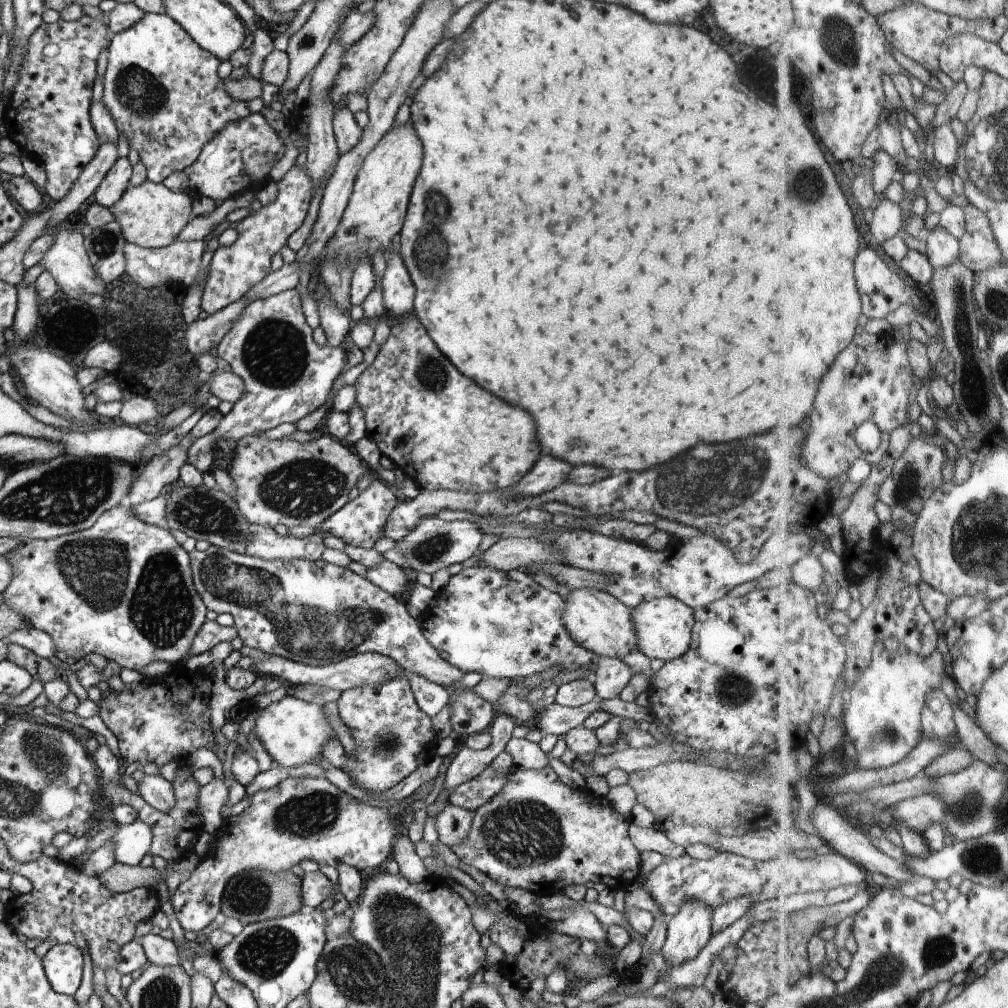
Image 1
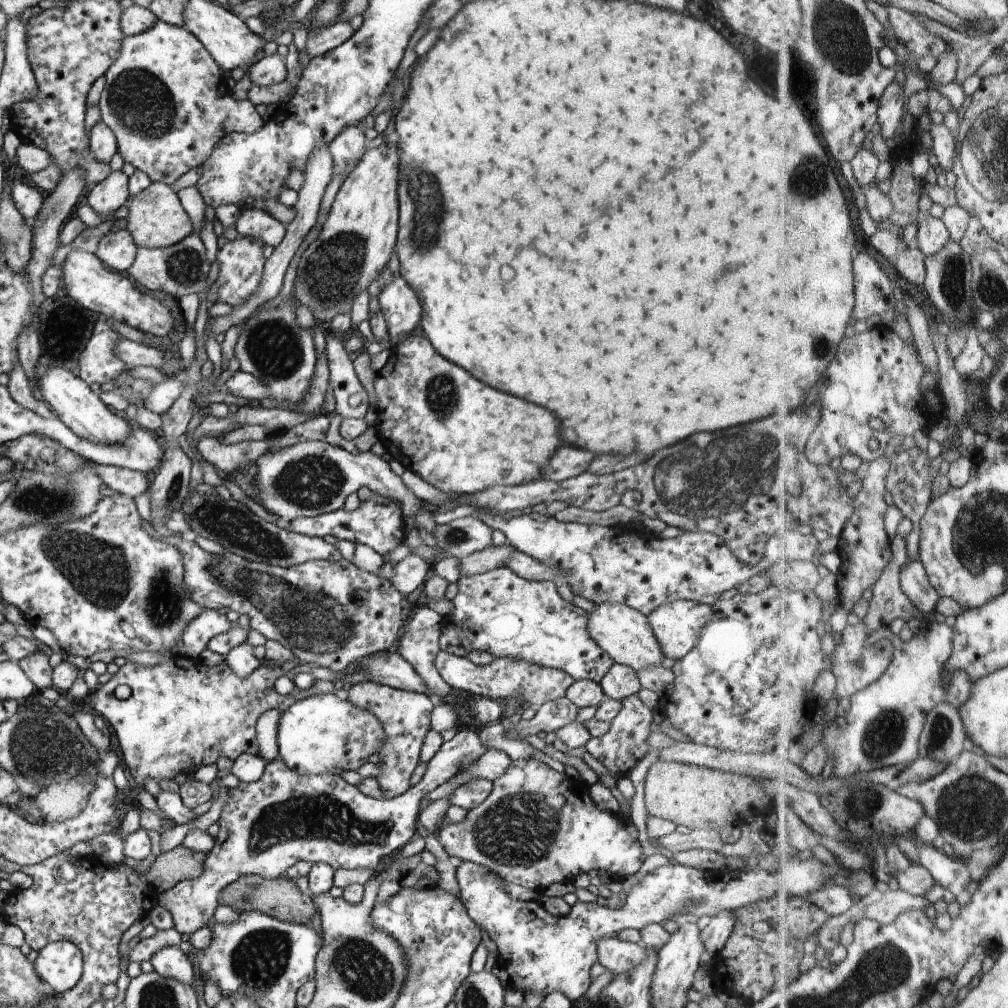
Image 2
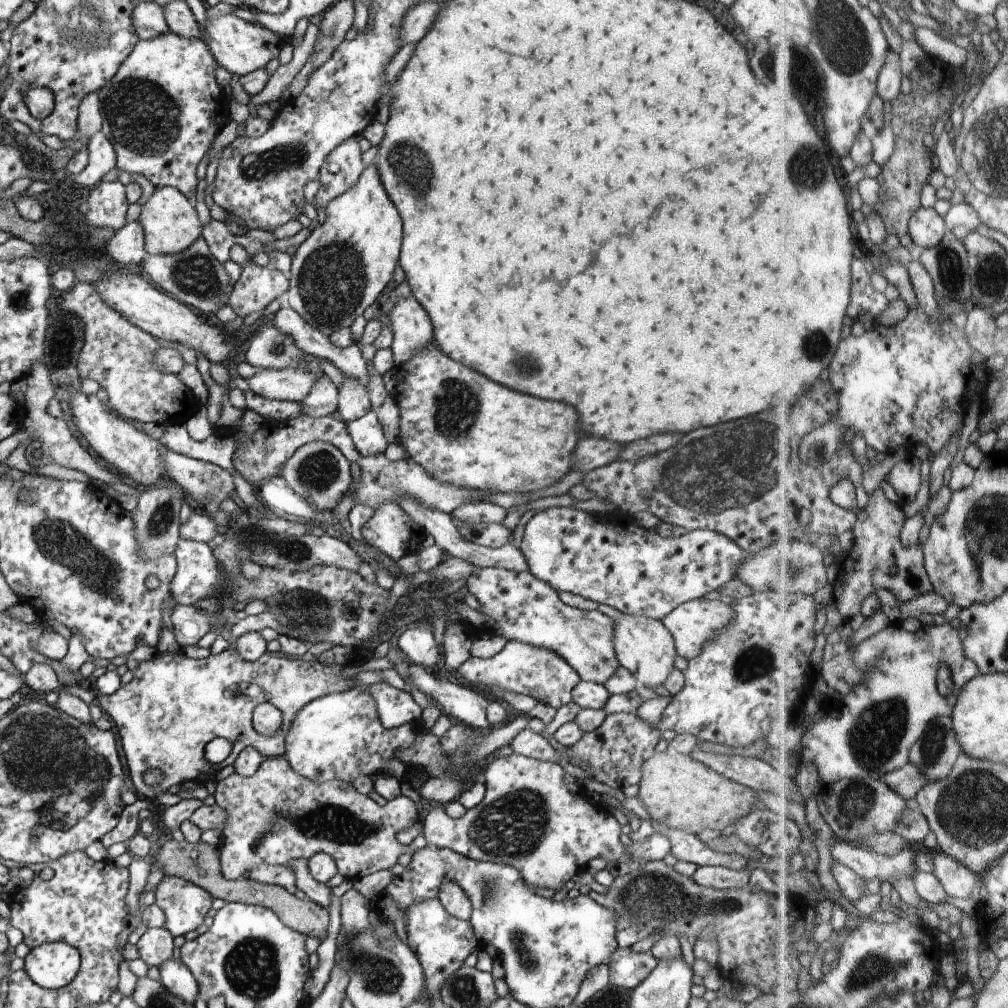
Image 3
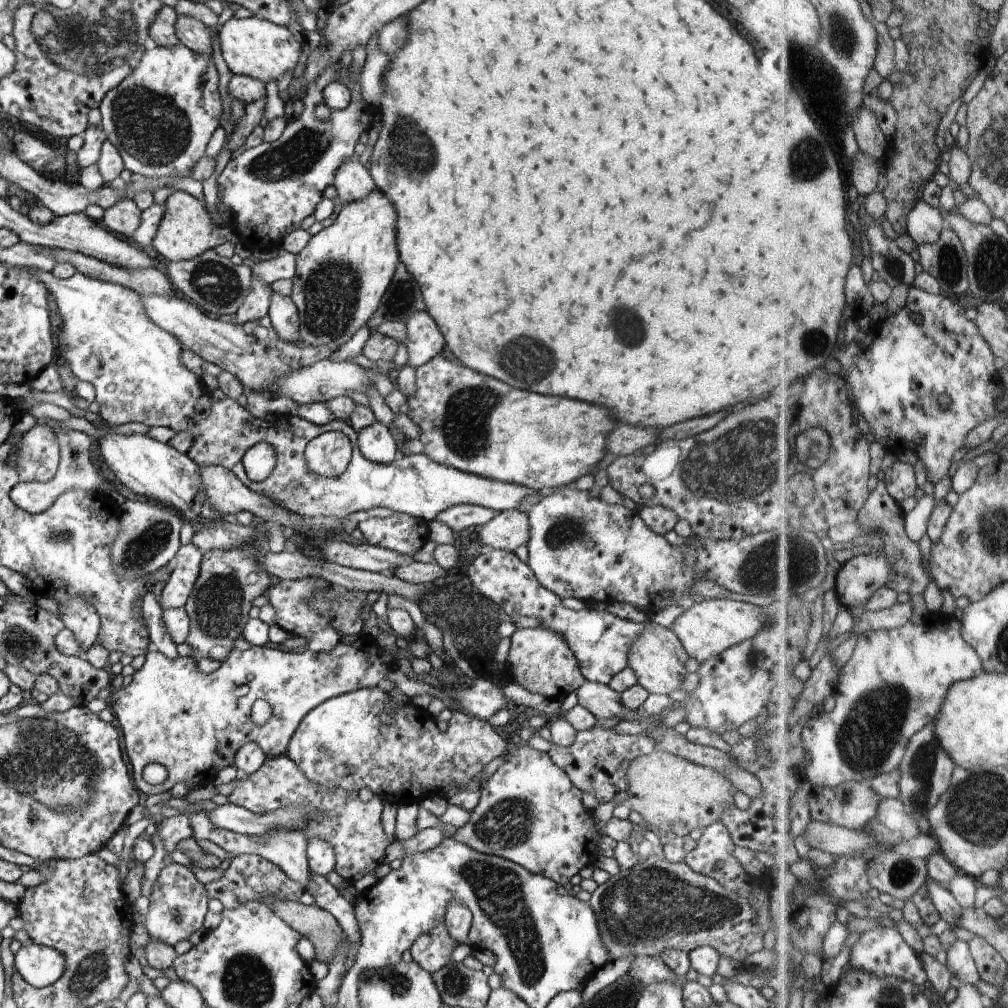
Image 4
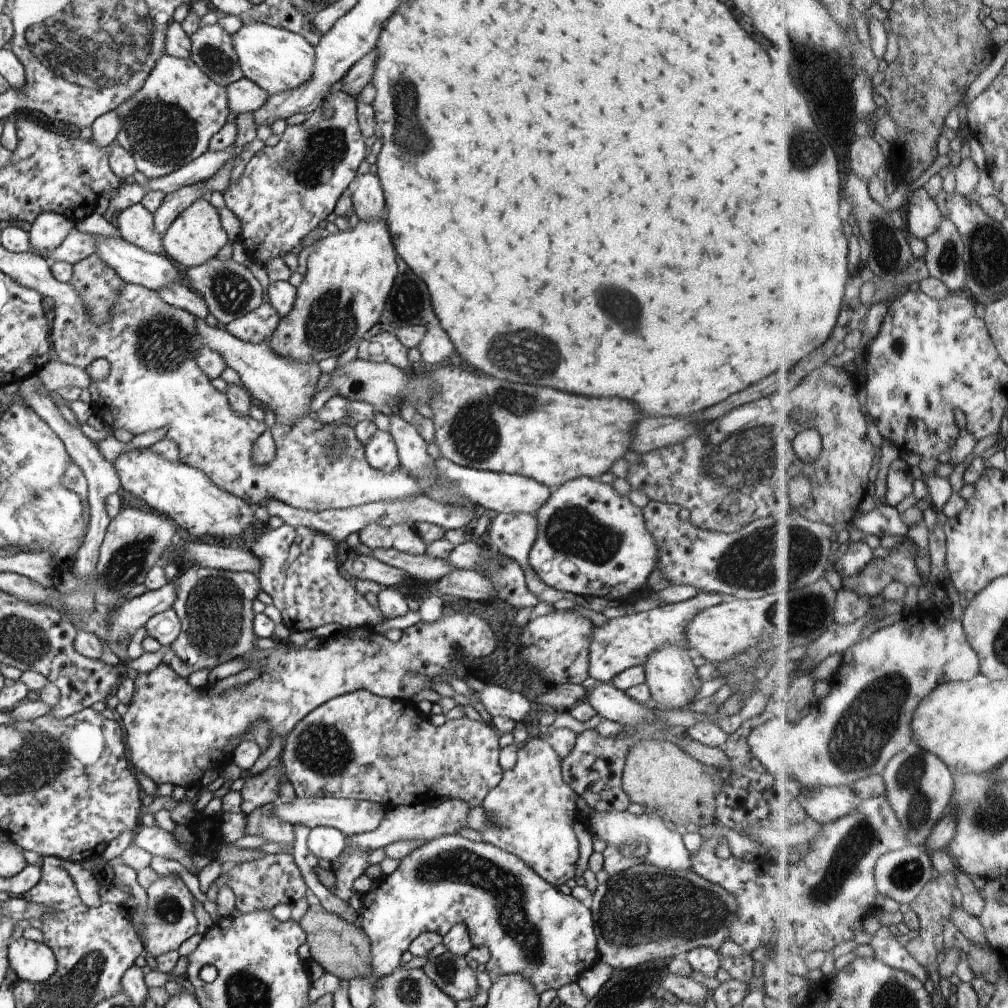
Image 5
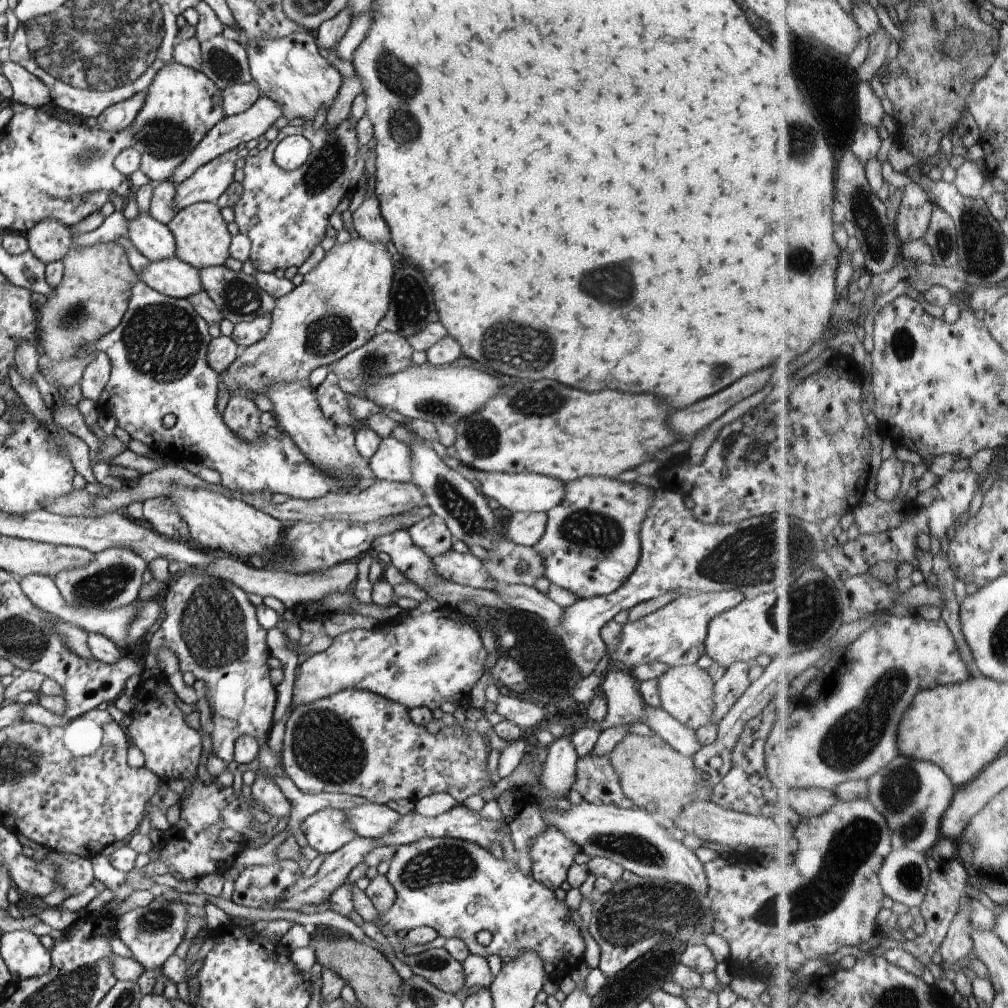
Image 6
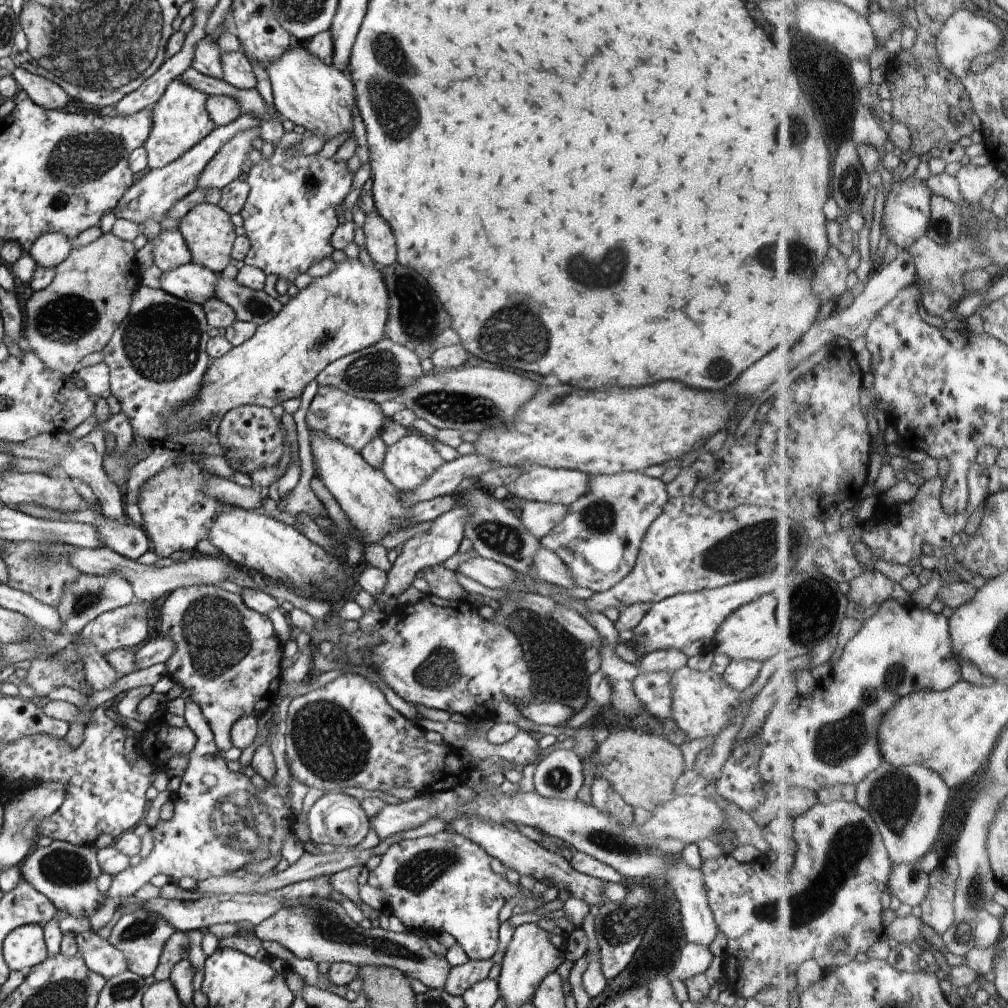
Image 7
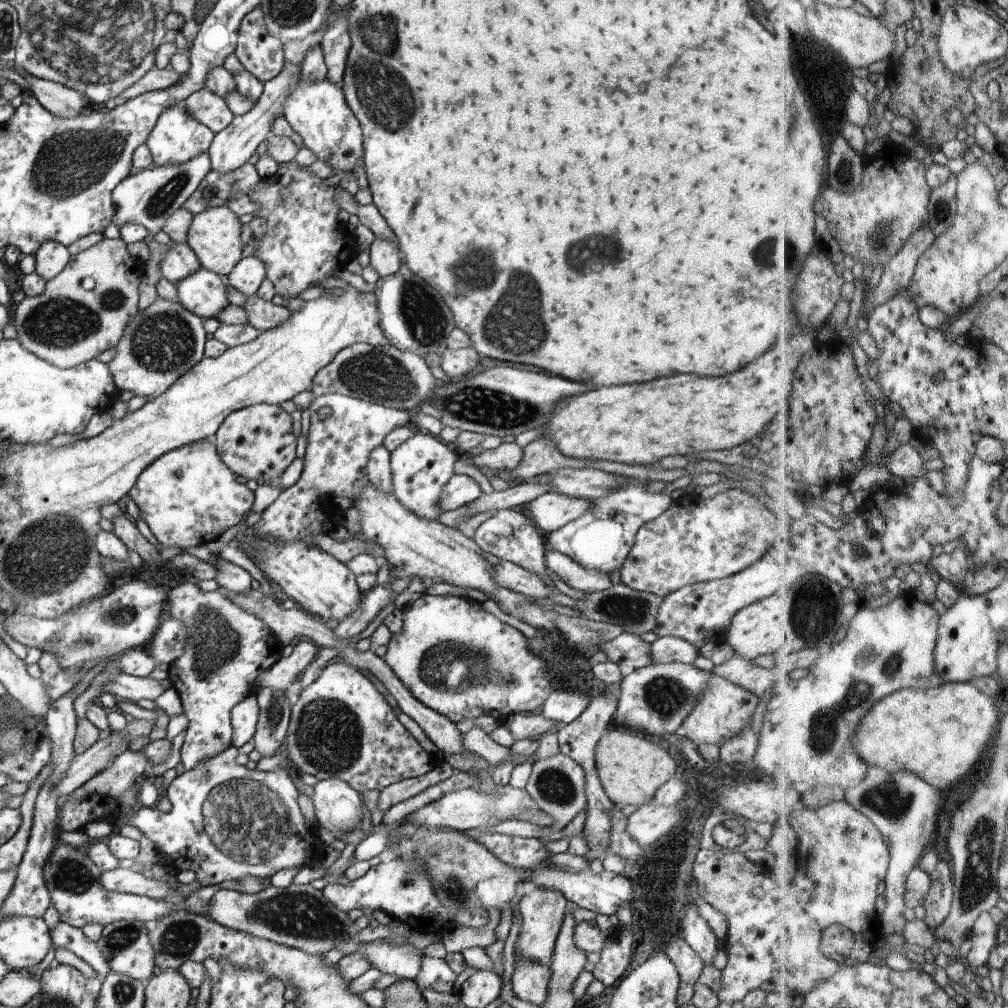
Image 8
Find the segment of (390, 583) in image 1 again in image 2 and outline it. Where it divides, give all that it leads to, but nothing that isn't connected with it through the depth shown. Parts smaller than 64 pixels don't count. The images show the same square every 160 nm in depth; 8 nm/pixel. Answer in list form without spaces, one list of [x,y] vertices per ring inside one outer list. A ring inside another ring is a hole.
[[[411,554],[399,563],[394,563],[394,576],[390,582],[401,595],[408,595],[421,584],[425,584],[431,573],[432,564],[430,561]]]

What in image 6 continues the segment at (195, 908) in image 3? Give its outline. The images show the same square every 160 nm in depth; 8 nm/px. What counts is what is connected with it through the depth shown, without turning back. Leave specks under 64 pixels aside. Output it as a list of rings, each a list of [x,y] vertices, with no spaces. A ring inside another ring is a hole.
[[[162,894],[154,897],[152,902],[145,907],[136,907],[135,909],[128,910],[115,919],[117,936],[130,948],[133,958],[143,966],[144,971],[154,970],[158,972],[164,962],[168,960],[168,957],[175,954],[176,947],[184,940],[184,931],[186,930],[189,918],[187,911],[188,906],[188,904],[182,902],[169,902]]]

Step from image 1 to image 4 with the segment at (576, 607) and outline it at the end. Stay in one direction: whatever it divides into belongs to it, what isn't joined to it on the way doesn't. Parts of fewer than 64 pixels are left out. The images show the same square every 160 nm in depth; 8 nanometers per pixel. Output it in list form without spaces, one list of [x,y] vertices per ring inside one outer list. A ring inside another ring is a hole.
[[[653,622],[637,636],[628,658],[627,666],[636,673],[638,684],[649,694],[668,695],[682,689],[684,676],[689,673],[686,669],[689,656],[676,633],[672,628],[661,627]]]

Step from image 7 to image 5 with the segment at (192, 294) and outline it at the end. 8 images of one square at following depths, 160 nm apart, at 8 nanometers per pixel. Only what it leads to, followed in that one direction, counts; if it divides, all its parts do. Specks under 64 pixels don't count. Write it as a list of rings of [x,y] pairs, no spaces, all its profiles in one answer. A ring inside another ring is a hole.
[[[96,235],[95,252],[104,262],[107,262],[126,283],[142,285],[153,291],[163,289],[170,283],[182,283],[184,275],[182,270],[165,255],[154,254],[134,246],[122,237],[104,237]]]

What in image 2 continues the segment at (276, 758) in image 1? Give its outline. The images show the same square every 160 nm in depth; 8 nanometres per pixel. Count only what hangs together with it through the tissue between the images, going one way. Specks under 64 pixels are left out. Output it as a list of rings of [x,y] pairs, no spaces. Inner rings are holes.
[[[327,693],[310,695],[299,700],[282,712],[278,731],[279,758],[288,768],[301,775],[336,775],[342,770],[358,770],[366,763],[366,758],[379,750],[387,742],[387,736],[382,723],[376,715],[368,709],[352,704],[348,698],[344,699],[338,694]]]

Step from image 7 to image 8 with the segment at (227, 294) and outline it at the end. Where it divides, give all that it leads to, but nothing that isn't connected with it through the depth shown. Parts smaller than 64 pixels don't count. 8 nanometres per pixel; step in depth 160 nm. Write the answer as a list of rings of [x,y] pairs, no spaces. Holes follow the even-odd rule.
[[[257,295],[248,296],[242,308],[246,312],[249,324],[259,332],[272,330],[290,318],[290,312],[284,304],[276,306],[272,302],[258,298]]]

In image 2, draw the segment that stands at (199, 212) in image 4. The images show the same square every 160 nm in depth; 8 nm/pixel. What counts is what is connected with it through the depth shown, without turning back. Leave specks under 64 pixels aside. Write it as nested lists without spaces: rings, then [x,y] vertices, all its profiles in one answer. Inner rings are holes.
[[[151,182],[146,190],[130,197],[125,204],[128,207],[127,229],[138,247],[164,248],[179,243],[192,233],[192,222],[174,190],[163,182]]]

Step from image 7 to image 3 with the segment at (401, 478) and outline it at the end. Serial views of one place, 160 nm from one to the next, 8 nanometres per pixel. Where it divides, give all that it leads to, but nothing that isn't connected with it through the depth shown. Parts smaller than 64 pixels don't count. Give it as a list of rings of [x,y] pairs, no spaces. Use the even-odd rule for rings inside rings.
[[[377,410],[368,411],[362,418],[349,422],[348,430],[361,455],[384,454],[389,445]]]

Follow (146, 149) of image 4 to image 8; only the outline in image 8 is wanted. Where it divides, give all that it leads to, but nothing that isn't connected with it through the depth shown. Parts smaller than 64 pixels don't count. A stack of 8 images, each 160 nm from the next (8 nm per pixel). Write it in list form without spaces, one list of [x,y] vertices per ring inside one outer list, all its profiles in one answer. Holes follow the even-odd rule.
[[[181,101],[176,102],[170,108],[164,108],[164,112],[160,114],[160,118],[158,118],[145,144],[148,146],[150,154],[152,154],[154,165],[167,166],[168,164],[183,164],[194,158],[194,156],[202,154],[202,152],[208,152],[214,136],[214,132],[208,126],[204,126],[198,120],[194,120],[186,112],[186,104]]]

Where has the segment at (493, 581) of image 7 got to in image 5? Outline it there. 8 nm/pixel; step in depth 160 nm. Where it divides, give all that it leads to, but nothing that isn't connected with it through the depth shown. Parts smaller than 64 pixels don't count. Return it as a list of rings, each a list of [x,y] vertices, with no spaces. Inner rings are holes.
[[[373,549],[371,555],[387,565],[406,571],[412,579],[427,583],[438,582],[448,573],[458,569],[446,559],[432,557],[428,554],[414,556],[394,549]]]

